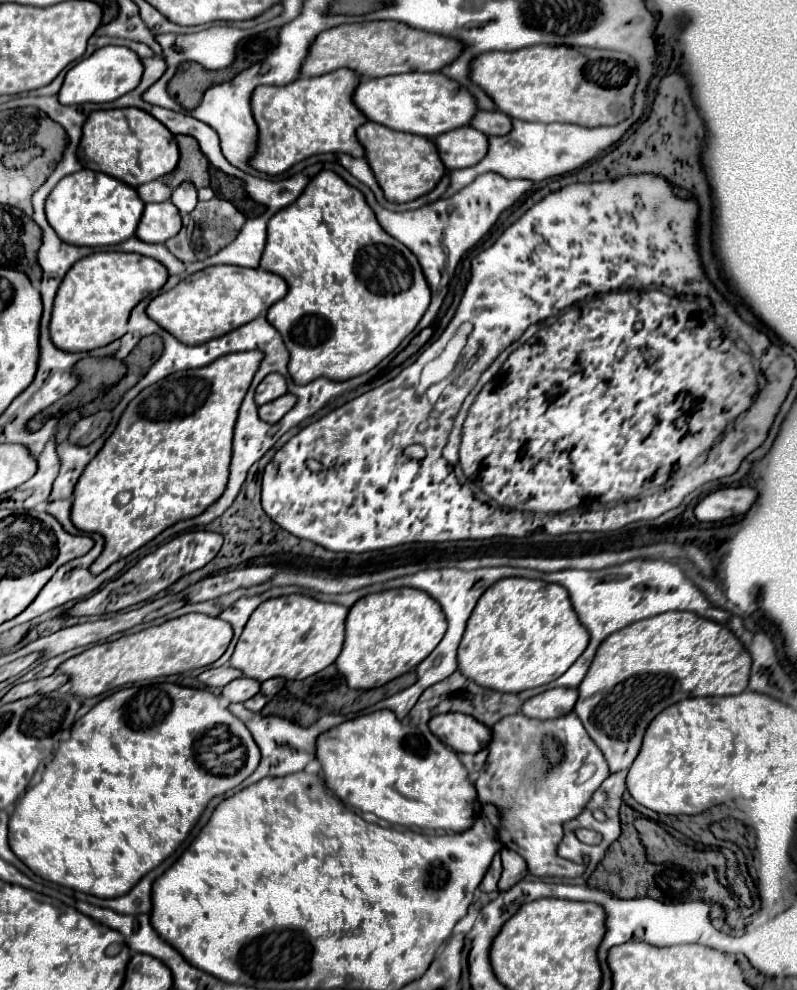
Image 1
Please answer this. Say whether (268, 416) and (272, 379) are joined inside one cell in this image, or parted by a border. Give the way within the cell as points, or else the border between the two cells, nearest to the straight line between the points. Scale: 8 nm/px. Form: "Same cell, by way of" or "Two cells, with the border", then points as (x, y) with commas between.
Two cells, with the border (259, 407), (288, 393)

